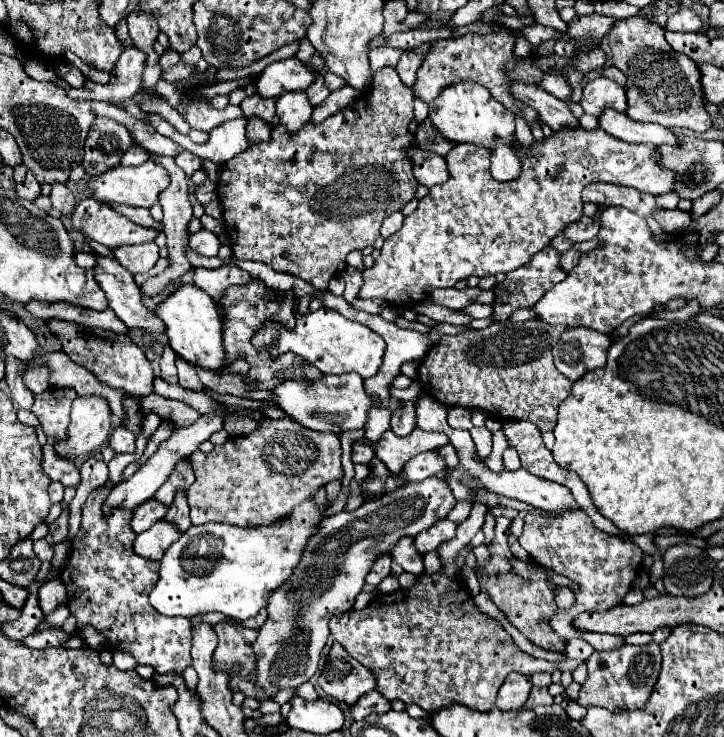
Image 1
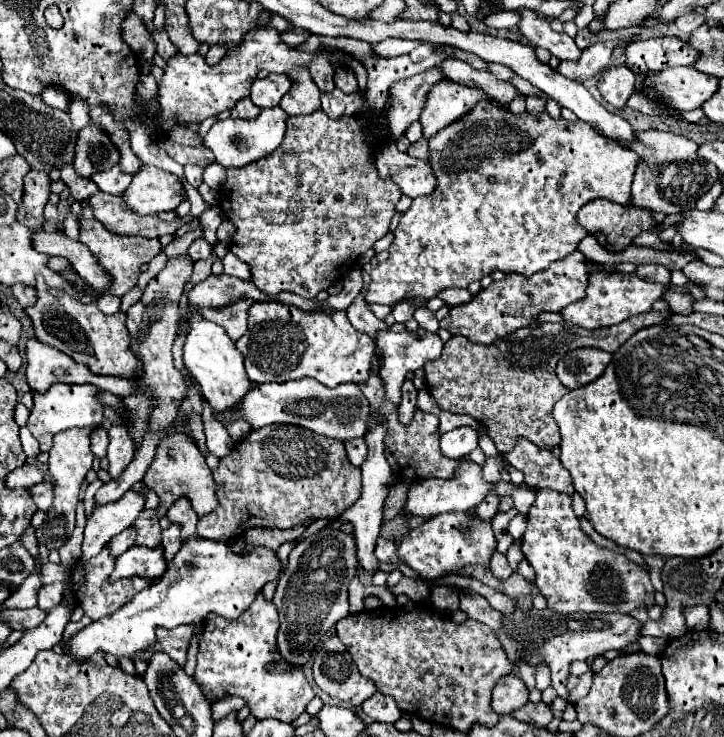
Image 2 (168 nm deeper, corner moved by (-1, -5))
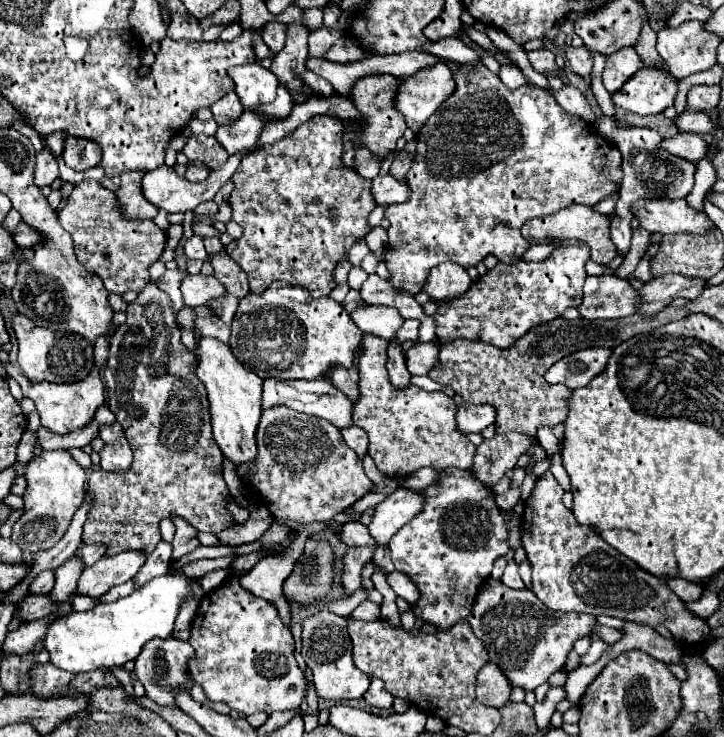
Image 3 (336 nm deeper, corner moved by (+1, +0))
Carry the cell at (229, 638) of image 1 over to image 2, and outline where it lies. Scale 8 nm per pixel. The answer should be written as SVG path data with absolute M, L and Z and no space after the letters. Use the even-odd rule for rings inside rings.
M264 596L256 598L256 602L236 620L226 620L218 614L208 614L202 626L198 664L194 672L194 680L202 686L206 698L212 700L222 694L240 696L248 702L250 712L258 720L296 720L316 694L302 670L292 670L292 666L288 666L280 658L276 650L276 632L278 612L272 602L264 600Z

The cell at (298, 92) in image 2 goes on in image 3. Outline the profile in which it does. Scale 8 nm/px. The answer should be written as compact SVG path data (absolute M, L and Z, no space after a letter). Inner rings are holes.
M288 23L286 25L286 45L276 57L272 59L270 71L278 77L280 83L290 85L290 91L294 93L294 103L304 103L310 95L302 95L302 81L296 77L300 71L306 71L304 61L308 57L308 33L310 29L300 23Z

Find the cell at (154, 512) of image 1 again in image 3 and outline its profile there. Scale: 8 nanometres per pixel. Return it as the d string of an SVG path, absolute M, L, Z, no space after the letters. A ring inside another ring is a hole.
M80 545L80 547L76 549L74 557L78 557L84 567L90 567L90 565L94 565L98 559L102 559L102 549L98 549L98 545Z

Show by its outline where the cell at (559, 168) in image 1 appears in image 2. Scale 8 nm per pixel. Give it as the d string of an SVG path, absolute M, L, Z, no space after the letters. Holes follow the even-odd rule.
M482 102L480 106L476 106L476 110L472 110L472 114L460 118L460 122L446 126L444 130L440 130L440 134L430 138L430 164L432 164L432 170L438 178L438 188L430 196L416 198L412 202L410 210L404 212L398 228L394 230L394 242L388 250L390 252L388 260L374 266L374 270L370 274L372 282L368 284L368 290L366 290L366 296L364 296L366 302L370 302L370 304L394 304L398 300L414 298L414 296L430 300L446 288L466 288L470 282L482 280L484 276L490 276L494 270L502 270L502 272L508 272L508 274L516 272L516 274L522 274L522 276L532 276L534 272L546 270L550 266L550 262L554 262L556 258L562 258L562 256L574 252L578 242L588 235L588 232L576 222L576 214L586 202L590 202L594 198L608 198L608 200L618 202L618 204L630 202L630 186L632 186L632 178L634 178L638 162L640 162L640 158L634 150L628 150L628 148L620 146L618 142L608 142L608 138L598 134L592 126L588 126L588 122L580 122L580 120L568 122L564 118L552 120L548 114L542 114L542 118L534 118L528 112L516 116L508 108L500 108L500 104Z

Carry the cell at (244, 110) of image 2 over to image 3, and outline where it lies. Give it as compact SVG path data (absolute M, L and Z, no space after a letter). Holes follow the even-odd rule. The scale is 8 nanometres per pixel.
M228 91L222 99L218 99L212 107L210 107L214 121L218 125L230 125L238 119L238 115L242 115L242 103L238 101L238 95L234 91Z

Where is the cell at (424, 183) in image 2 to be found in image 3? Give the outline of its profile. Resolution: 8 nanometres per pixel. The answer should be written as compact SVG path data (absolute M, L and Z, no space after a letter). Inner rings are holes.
M390 175L386 177L376 177L372 181L372 197L376 205L396 205L404 203L406 197L410 195L410 189L406 189L406 181L394 181Z

